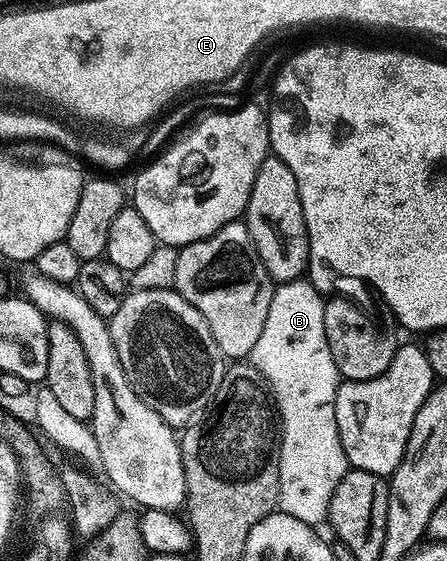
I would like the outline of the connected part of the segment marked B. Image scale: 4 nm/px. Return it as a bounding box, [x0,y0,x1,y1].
[249,278,349,526]

